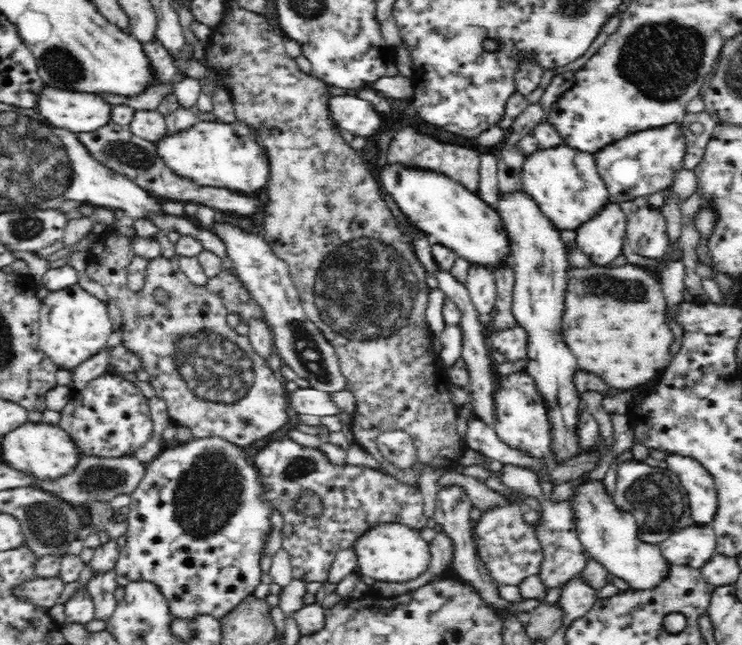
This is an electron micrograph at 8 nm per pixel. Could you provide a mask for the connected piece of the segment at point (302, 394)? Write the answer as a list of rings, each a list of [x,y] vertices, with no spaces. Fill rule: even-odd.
[[[297,387],[296,390],[288,392],[288,397],[298,414],[322,417],[338,415],[340,412],[330,400],[329,392],[316,387]]]

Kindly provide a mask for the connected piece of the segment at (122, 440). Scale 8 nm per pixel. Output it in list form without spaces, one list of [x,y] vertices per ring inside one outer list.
[[[110,372],[91,380],[83,389],[73,391],[58,415],[60,417],[58,417],[57,425],[71,436],[79,453],[102,456],[135,456],[136,450],[148,440],[153,431],[153,420],[147,398],[132,383],[132,380]]]

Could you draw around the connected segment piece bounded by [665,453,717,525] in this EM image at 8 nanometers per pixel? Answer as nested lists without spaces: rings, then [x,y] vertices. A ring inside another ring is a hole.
[[[670,453],[665,460],[687,492],[692,519],[698,525],[711,525],[717,511],[716,481],[712,473],[695,456]]]

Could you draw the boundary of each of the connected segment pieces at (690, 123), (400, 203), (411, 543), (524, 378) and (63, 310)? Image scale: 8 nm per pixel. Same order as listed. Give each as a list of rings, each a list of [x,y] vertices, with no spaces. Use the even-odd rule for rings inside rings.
[[[706,112],[688,113],[681,124],[686,130],[692,128],[692,132],[687,135],[688,155],[684,168],[695,169],[704,159],[710,138],[714,135],[717,125]],[[696,126],[700,126],[700,128],[696,128]]]
[[[388,161],[376,170],[376,178],[378,178],[382,193],[388,194],[394,200],[396,206],[414,228],[428,236],[432,242],[447,246],[456,256],[464,257],[468,262],[486,262],[490,268],[493,268],[504,254],[509,254],[506,228],[498,212],[476,197],[468,188],[455,182],[440,170],[403,164],[399,161]]]
[[[400,521],[381,522],[365,529],[357,536],[352,549],[356,555],[357,573],[376,580],[412,580],[420,576],[431,561],[429,543],[422,538],[419,530]]]
[[[525,372],[512,373],[508,380],[496,386],[495,390],[496,422],[494,430],[504,442],[516,448],[522,445],[534,457],[548,454],[548,425],[544,408],[541,407],[540,397],[533,387],[532,379]]]
[[[77,282],[56,290],[48,289],[42,298],[39,310],[39,347],[58,367],[70,370],[90,356],[104,351],[112,332],[107,303],[90,294]]]

